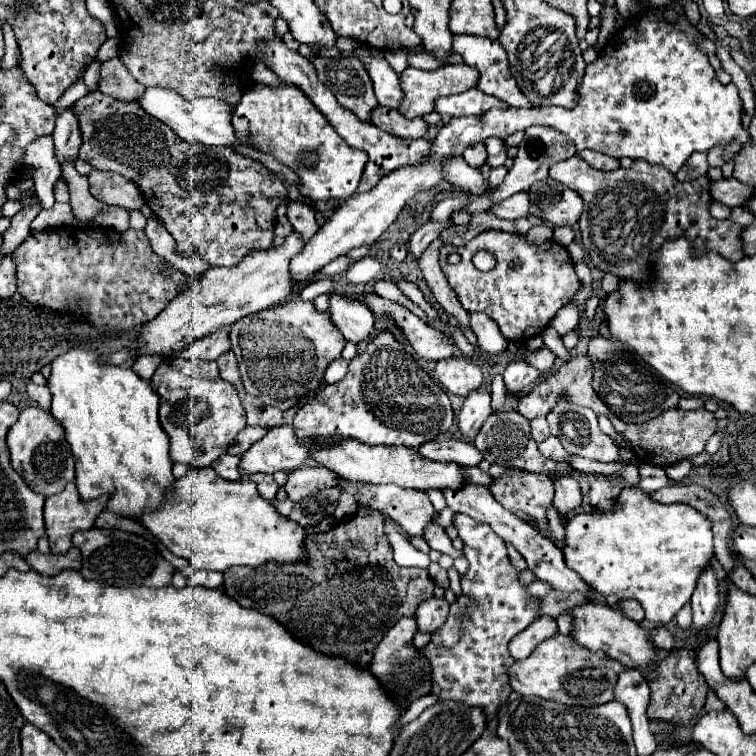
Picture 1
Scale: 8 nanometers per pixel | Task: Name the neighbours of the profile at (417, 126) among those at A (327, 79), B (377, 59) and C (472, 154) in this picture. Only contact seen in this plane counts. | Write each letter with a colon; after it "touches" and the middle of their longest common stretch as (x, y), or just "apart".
A: touches (371, 112)
B: touches (387, 107)
C: apart

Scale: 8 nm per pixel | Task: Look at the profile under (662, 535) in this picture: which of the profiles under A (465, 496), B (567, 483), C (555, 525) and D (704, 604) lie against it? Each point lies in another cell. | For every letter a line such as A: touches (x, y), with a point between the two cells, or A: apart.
A: touches (574, 571)
B: touches (571, 515)
C: touches (564, 530)
D: touches (697, 582)

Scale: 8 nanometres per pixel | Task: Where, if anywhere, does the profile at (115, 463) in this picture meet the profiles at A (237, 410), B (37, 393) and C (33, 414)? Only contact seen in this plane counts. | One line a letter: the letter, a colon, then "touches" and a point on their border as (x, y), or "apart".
A: touches (159, 421)
B: touches (50, 394)
C: touches (67, 441)

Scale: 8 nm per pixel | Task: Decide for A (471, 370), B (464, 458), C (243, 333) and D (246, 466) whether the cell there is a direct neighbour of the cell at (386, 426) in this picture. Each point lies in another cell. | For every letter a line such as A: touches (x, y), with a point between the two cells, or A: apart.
A: touches (442, 387)
B: touches (430, 440)
C: touches (310, 395)
D: touches (295, 431)

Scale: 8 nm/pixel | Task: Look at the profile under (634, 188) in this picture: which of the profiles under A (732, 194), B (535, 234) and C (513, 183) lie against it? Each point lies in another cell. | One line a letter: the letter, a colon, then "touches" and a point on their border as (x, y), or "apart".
A: touches (710, 191)
B: apart
C: touches (558, 161)

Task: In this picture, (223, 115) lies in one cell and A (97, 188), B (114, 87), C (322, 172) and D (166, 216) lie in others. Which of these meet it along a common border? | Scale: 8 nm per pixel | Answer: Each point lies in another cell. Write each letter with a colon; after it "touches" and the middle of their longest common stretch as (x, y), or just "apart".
A: apart
B: touches (140, 93)
C: touches (233, 127)
D: touches (201, 143)

